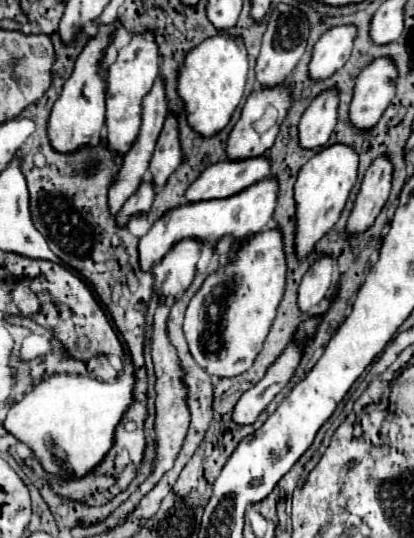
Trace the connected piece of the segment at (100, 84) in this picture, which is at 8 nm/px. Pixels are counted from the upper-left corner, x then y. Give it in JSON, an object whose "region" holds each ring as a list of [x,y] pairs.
{"region":[[[114,20],[112,24],[98,24],[98,32],[88,38],[84,50],[76,60],[72,76],[66,80],[60,98],[52,106],[48,136],[58,152],[72,152],[80,144],[96,144],[96,140],[102,138],[106,112],[106,68],[102,68],[102,56],[118,28],[122,28],[120,20]]]}

